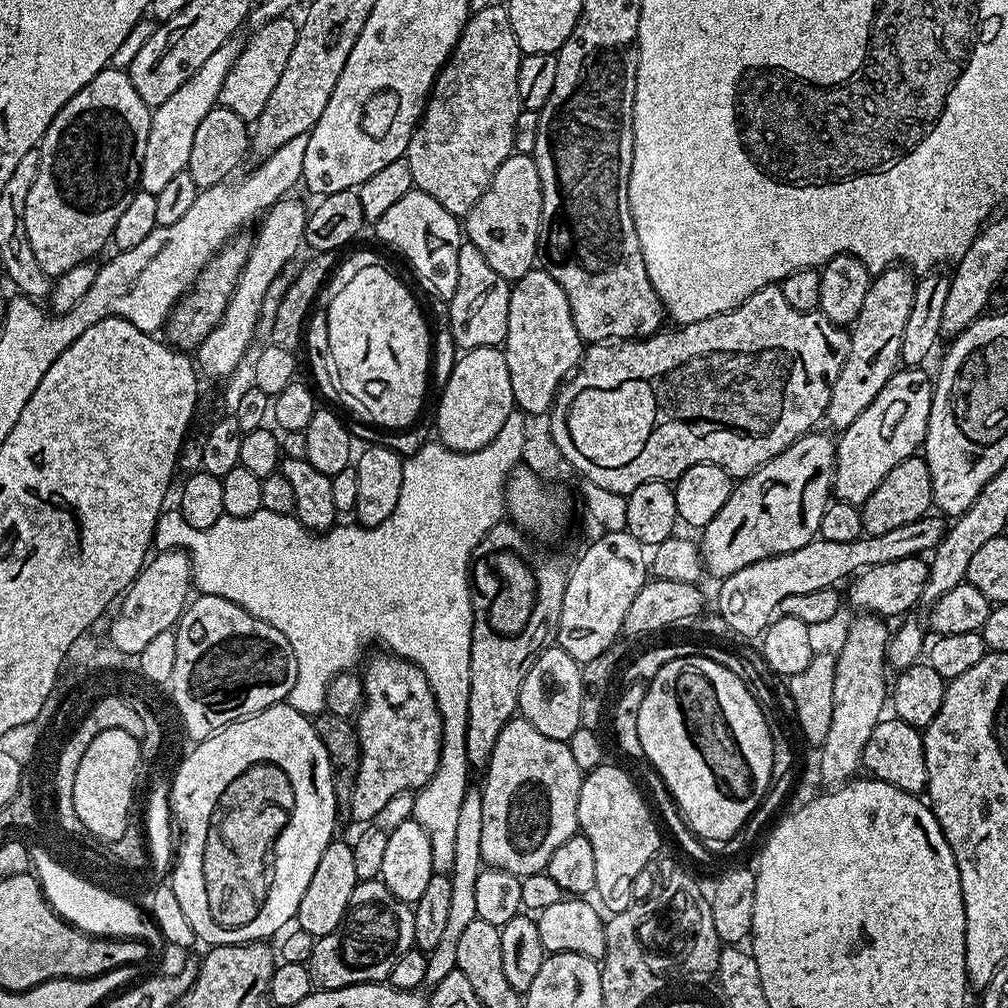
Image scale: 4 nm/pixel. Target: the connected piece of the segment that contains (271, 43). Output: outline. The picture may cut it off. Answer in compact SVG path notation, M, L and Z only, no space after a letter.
M282 15L277 20L271 20L259 25L249 40L243 41L236 60L230 66L230 70L224 79L224 85L220 91L219 107L234 110L243 120L254 122L269 101L282 70L289 61L290 52L294 48L298 27L287 15Z

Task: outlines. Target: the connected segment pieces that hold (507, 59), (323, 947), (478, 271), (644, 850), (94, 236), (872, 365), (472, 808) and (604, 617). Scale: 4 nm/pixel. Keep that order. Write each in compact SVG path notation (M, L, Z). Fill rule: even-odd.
M500 2L496 5L486 6L485 9L478 9L469 15L466 26L454 46L452 55L448 57L448 60L444 63L444 67L436 75L436 81L432 84L432 90L428 94L428 102L424 106L423 117L420 123L416 125L408 143L406 159L410 166L413 185L419 191L430 194L430 198L434 198L434 202L438 202L438 206L445 208L452 216L457 218L467 216L468 211L478 202L478 198L482 198L482 194L486 194L486 190L490 186L490 182L494 178L498 166L502 166L502 162L506 162L506 158L513 155L514 122L518 122L518 114L522 111L520 99L518 98L518 66L520 65L521 55L518 42L514 38L514 30L510 26L510 14L507 7Z
M361 880L354 886L354 894L350 894L348 912L344 921L330 934L319 937L312 946L312 958L308 961L312 983L317 989L348 988L352 984L374 984L387 981L390 970L394 970L394 962L402 958L402 954L414 947L414 914L413 905L402 902L390 894L383 880Z
M464 242L458 250L458 290L447 301L448 324L457 349L494 348L503 345L510 318L512 284L490 262L486 262L478 246Z
M611 762L587 769L578 790L576 822L579 831L590 838L590 846L594 849L595 899L605 909L608 907L609 913L626 910L634 903L632 891L636 888L636 879L648 863L651 865L657 859L656 851L660 848L656 820L631 774Z
M111 66L104 68L99 72L89 84L82 86L82 90L78 90L78 94L74 94L74 98L70 98L70 102L66 102L66 106L62 106L62 110L58 110L58 114L50 122L50 126L46 130L46 134L38 145L38 151L40 154L40 161L38 162L38 174L34 178L34 186L30 186L30 194L26 194L26 210L24 211L24 225L26 226L26 238L30 238L30 250L34 250L34 258L38 258L38 266L42 266L42 270L46 270L46 274L50 277L61 276L66 274L66 270L70 270L74 266L79 264L87 264L96 255L103 250L104 247L109 247L112 239L112 231L114 226L118 222L118 217L126 211L126 206L130 206L130 198L134 198L134 194L138 191L138 185L140 183L140 171L142 170L142 158L146 154L146 138L150 138L150 122L152 121L153 109L146 102L142 102L142 98L138 96L138 90L134 90L134 82L128 77L127 71L122 68L113 68Z
M904 266L885 268L872 276L872 285L866 290L862 310L858 310L858 318L850 325L848 357L838 378L834 378L830 402L824 411L826 424L836 428L837 433L848 429L850 422L854 422L854 418L858 418L858 414L878 398L882 386L886 386L888 379L898 371L902 330L906 330L906 318L910 318L915 289L913 273Z
M469 787L466 798L462 798L462 807L458 814L458 827L454 837L454 866L450 873L452 886L450 890L450 918L446 921L446 930L438 946L430 953L430 980L433 985L442 982L446 974L456 971L458 958L458 938L466 931L470 922L477 920L477 891L475 882L485 867L482 858L482 798L483 791L479 787Z
M627 530L600 534L600 537L577 558L576 565L571 565L568 573L562 598L562 614L555 635L559 648L566 650L566 654L570 654L570 658L574 658L581 666L606 651L623 633L626 610L630 610L630 602L634 602L638 590L642 590L649 576L650 560L646 555L645 545L640 544L638 538L631 536Z

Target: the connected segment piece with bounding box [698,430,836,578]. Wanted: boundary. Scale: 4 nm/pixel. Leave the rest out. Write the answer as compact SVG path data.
M813 430L743 477L733 487L730 498L726 498L726 506L722 506L699 533L703 571L723 578L751 563L798 550L817 539L822 514L833 495L832 470L835 466L833 437Z

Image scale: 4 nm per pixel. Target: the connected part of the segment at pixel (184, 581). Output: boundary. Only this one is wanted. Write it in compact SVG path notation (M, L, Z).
M157 551L145 563L143 570L134 578L119 601L120 609L108 628L108 636L112 639L109 640L111 647L116 648L124 658L139 656L158 634L175 629L180 615L189 603L188 591L191 593L193 588L192 563L187 552Z

